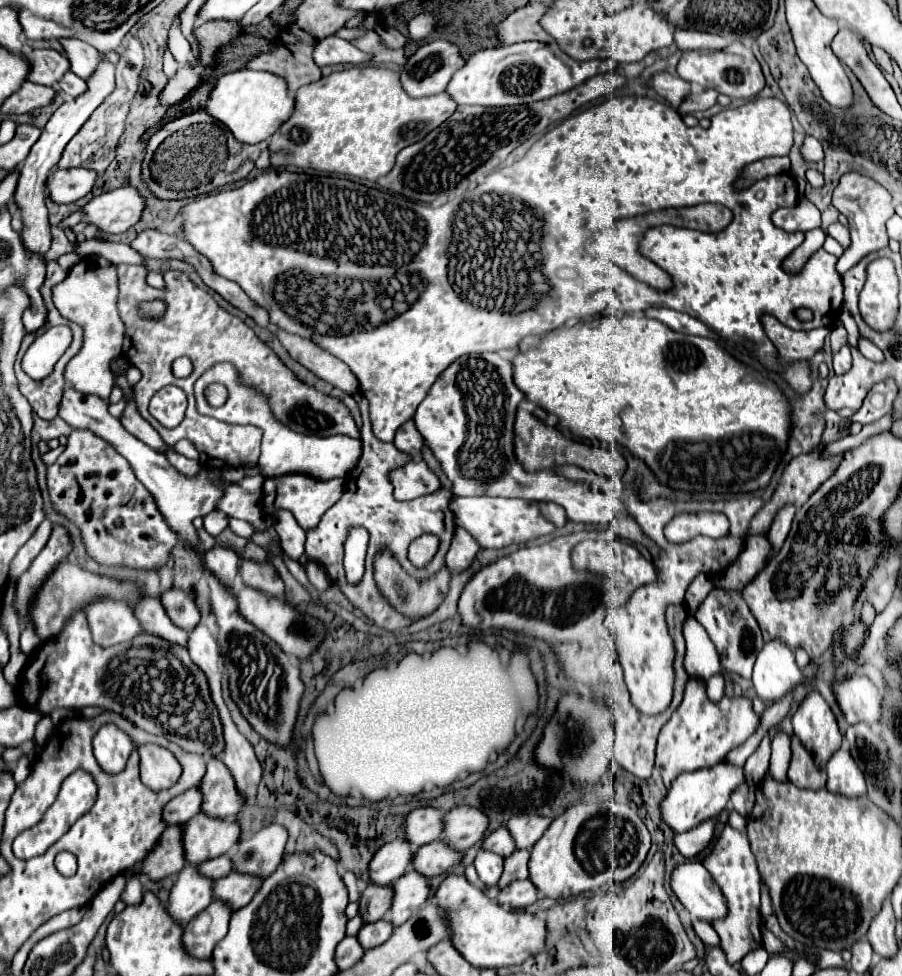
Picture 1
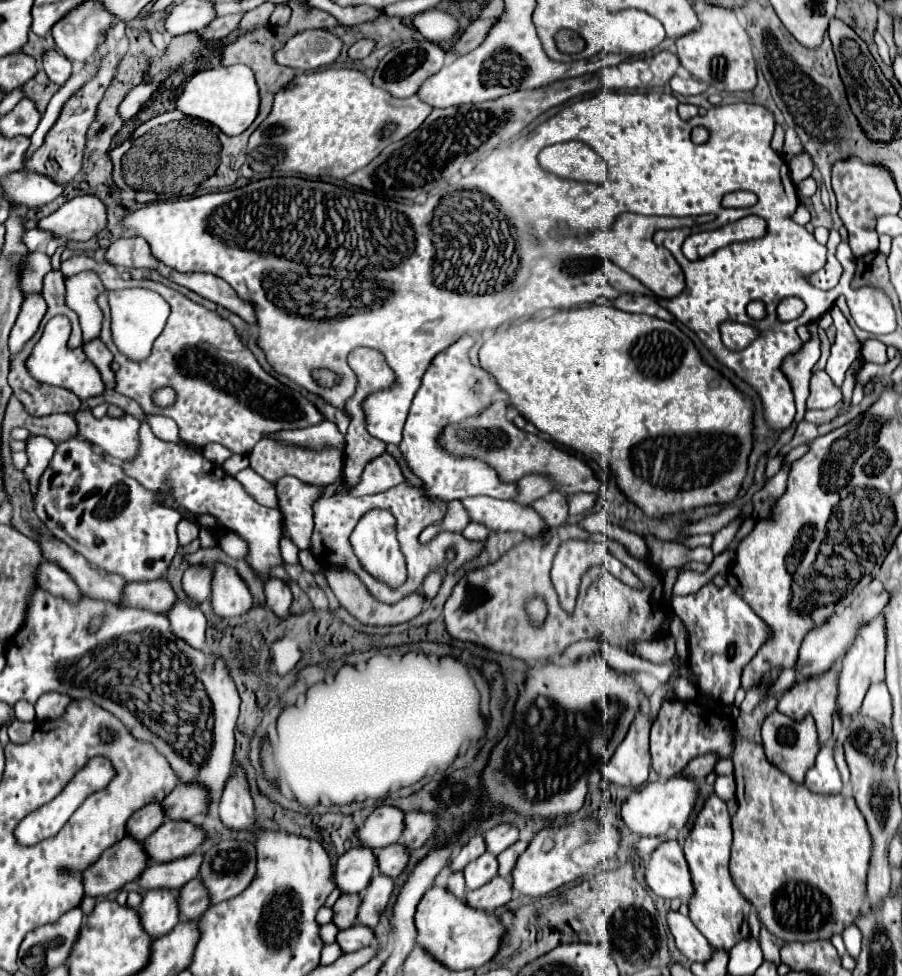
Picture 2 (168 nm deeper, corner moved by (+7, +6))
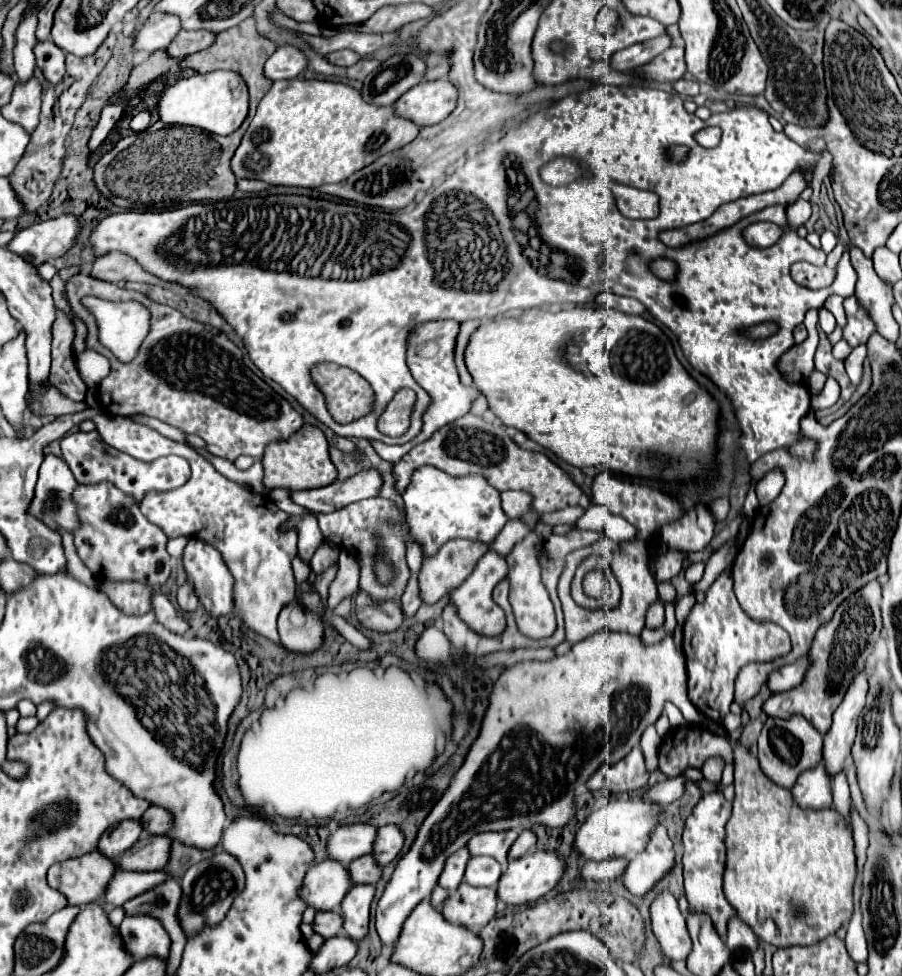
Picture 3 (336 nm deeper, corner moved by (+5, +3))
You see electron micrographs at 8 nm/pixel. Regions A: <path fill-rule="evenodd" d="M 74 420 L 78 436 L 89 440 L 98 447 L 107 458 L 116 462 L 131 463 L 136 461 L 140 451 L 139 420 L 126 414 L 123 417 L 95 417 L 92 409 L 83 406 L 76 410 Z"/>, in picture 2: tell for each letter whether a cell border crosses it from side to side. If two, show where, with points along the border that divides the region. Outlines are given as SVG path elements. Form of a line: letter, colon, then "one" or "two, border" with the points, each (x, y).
A: one

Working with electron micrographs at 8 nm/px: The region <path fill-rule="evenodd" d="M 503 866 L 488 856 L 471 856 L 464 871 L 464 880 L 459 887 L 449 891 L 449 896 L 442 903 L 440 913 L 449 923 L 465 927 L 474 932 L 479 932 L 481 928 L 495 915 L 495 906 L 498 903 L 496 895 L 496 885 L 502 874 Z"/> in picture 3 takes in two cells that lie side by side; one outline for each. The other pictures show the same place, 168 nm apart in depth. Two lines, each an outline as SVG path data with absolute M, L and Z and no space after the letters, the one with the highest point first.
M471 856L464 871L464 880L475 887L493 887L499 882L503 866L488 856Z
M463 880L459 887L449 891L449 896L442 903L440 913L449 923L479 932L493 919L497 903L496 886L475 887Z

